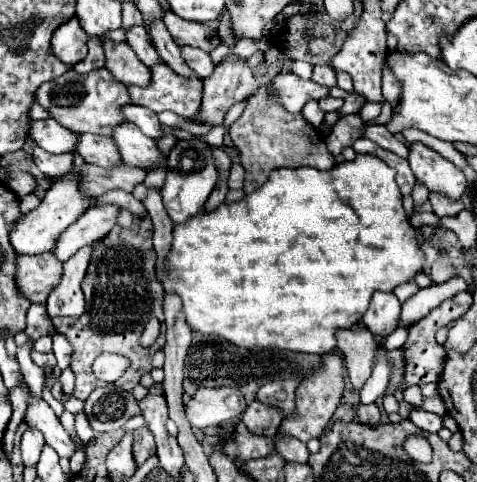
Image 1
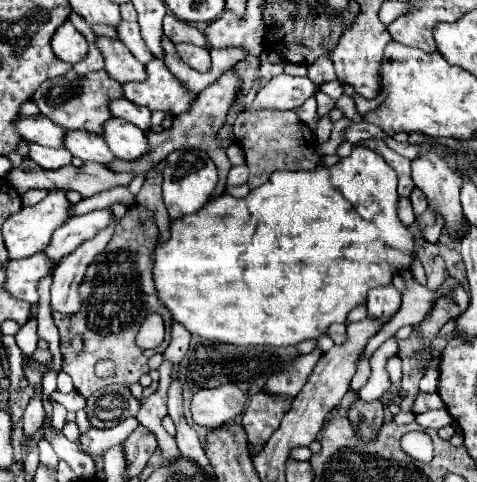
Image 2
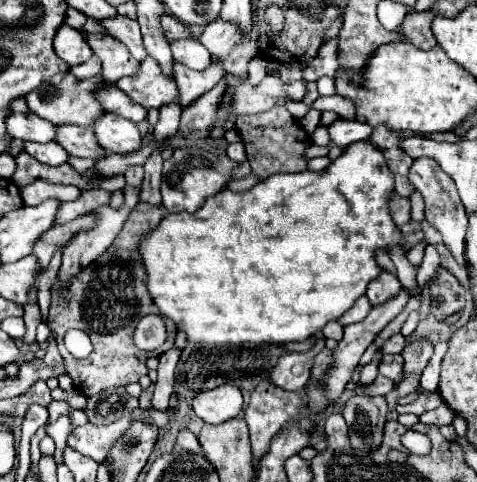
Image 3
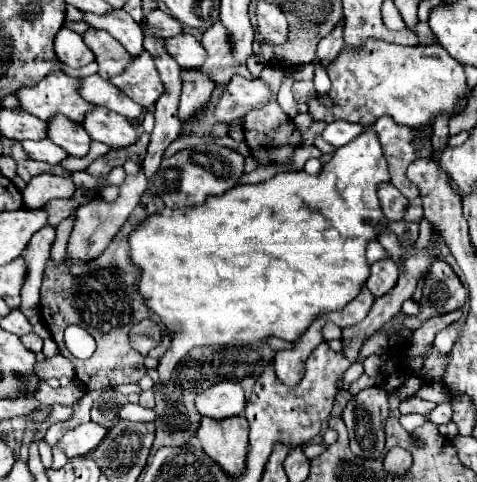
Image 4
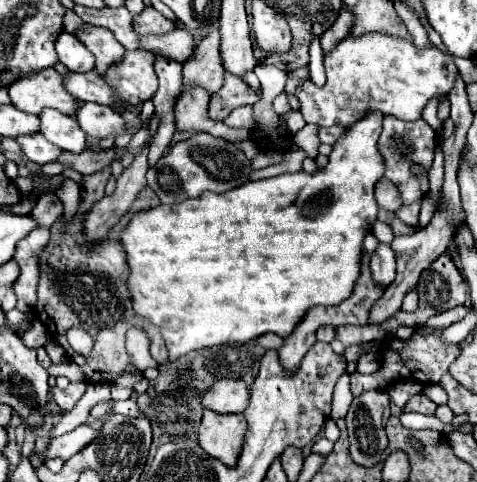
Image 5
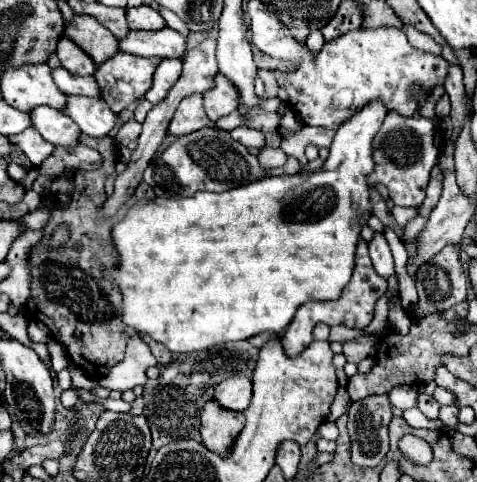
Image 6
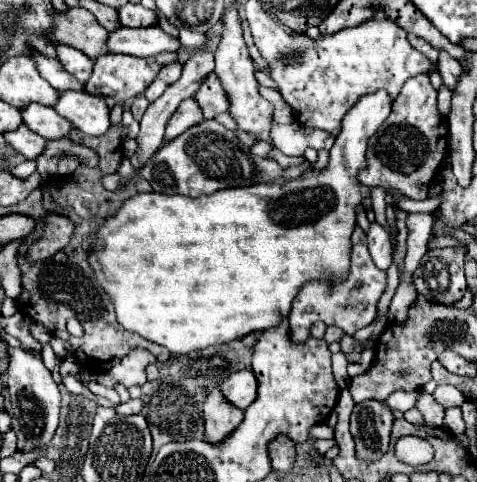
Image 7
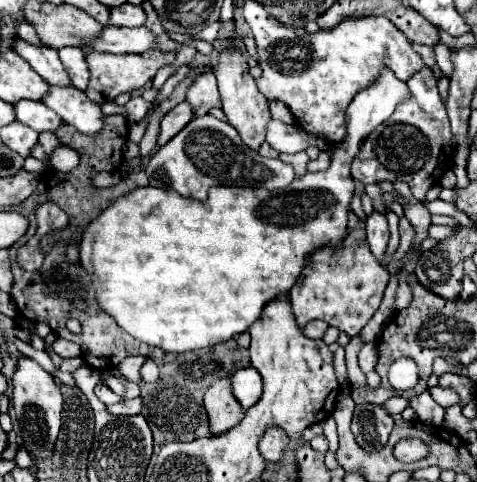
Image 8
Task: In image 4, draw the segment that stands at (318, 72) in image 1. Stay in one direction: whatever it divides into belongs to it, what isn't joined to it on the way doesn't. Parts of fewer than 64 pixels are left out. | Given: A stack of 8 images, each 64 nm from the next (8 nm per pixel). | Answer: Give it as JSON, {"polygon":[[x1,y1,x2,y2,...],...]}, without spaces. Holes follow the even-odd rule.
{"polygon":[[338,24,326,38,320,40,318,58,324,66,330,64,330,60,334,60,338,56,338,52,342,50,342,38,344,38,344,28,342,28,342,24]]}

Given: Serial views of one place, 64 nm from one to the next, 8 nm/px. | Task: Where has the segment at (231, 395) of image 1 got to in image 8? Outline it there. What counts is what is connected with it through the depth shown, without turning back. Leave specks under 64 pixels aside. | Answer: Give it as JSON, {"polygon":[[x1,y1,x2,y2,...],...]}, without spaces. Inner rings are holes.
{"polygon":[[248,366,248,368,240,368,234,372,232,392,244,410,248,410,252,404,256,404,256,400,260,400,262,390,264,390,264,384,262,384,260,372,256,372,256,368]]}

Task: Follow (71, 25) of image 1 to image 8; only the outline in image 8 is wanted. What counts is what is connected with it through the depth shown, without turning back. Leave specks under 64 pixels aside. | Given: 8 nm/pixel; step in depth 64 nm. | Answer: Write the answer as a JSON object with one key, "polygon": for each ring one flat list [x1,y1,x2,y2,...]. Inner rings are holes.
{"polygon":[[60,48,58,54,60,54,60,60,62,60,62,64,68,72,68,78,72,82,72,86,78,88,78,90,86,90,88,78,90,78,88,64,84,60,86,54,80,48]]}

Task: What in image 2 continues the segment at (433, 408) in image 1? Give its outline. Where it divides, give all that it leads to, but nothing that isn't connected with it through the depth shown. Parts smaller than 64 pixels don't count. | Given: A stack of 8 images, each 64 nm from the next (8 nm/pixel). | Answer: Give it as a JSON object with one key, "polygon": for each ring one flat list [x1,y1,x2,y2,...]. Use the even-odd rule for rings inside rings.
{"polygon":[[420,392,418,398,416,398,416,402,412,404,412,412,414,412,414,414,422,414,422,412,432,410,432,408,444,408,444,402,440,400,438,392,432,392,432,394]]}

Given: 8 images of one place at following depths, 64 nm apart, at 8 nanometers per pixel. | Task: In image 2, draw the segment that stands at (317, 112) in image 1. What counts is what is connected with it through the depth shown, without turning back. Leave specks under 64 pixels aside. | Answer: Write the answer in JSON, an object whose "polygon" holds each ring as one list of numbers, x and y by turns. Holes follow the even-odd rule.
{"polygon":[[310,98,308,102,304,102,304,106,296,108,294,112,298,114,298,118,300,118,302,122,306,122,308,126,312,126,312,122,316,122,316,100]]}

